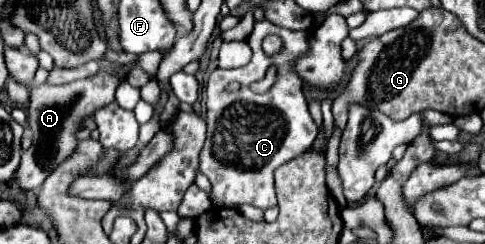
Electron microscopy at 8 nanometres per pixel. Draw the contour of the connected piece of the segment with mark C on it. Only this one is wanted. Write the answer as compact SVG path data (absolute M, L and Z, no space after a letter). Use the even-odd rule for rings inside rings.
M267 20L255 22L255 28L247 38L247 44L253 50L251 62L247 66L233 68L233 70L219 70L217 68L215 72L211 72L211 76L207 80L207 88L205 88L205 94L207 94L207 104L205 104L207 106L207 140L205 140L205 146L199 154L199 164L201 164L199 170L211 182L211 200L215 206L237 208L241 204L251 204L251 206L257 206L261 210L275 206L277 198L275 198L275 188L273 188L273 170L277 166L297 158L299 154L303 154L313 144L313 140L317 138L317 126L315 126L315 122L307 110L307 102L303 96L303 84L297 78L297 74L291 70L293 58L305 54L309 48L307 36L309 36L307 32L293 32L287 28L277 28L275 24L271 24ZM267 34L277 34L285 42L285 50L281 50L281 54L277 54L277 58L269 58L261 50L261 40ZM261 62L277 62L279 76L277 76L275 86L269 92L255 94L249 90L251 82L247 82L247 78L255 78L255 72L261 72ZM231 82L239 84L239 92L227 92L227 86Z

